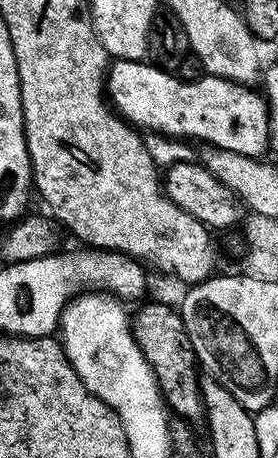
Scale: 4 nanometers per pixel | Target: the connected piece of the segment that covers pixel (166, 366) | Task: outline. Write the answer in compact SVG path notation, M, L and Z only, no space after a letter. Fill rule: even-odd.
M155 301L145 304L131 319L133 337L137 346L144 353L152 370L156 373L156 381L170 410L187 421L200 422L204 418L202 407L200 372L190 336L183 325L180 312L165 303Z

